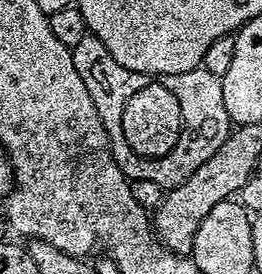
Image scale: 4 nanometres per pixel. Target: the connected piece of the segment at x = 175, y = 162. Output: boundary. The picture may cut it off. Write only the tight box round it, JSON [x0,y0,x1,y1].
[72,34,233,188]

